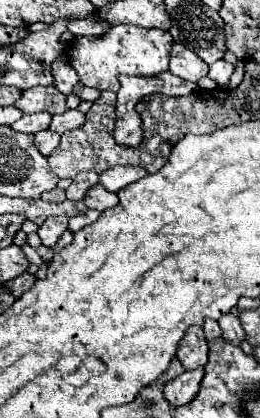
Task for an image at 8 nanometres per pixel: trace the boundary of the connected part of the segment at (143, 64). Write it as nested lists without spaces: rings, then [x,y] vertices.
[[[113,26],[105,38],[85,38],[77,36],[67,50],[69,64],[79,76],[79,82],[97,90],[119,90],[117,74],[135,74],[135,76],[153,76],[167,70],[169,64],[169,46],[173,38],[167,30],[143,30],[137,26]]]

